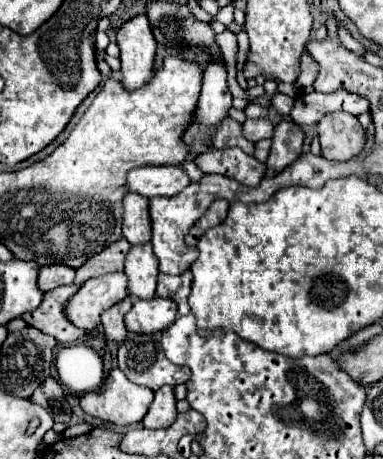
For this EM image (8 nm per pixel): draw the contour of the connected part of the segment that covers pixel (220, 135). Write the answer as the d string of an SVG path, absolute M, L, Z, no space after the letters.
M225 118L223 124L219 124L213 132L213 148L229 148L229 146L237 146L241 148L245 154L253 154L253 142L247 142L247 138L241 134L241 124Z

